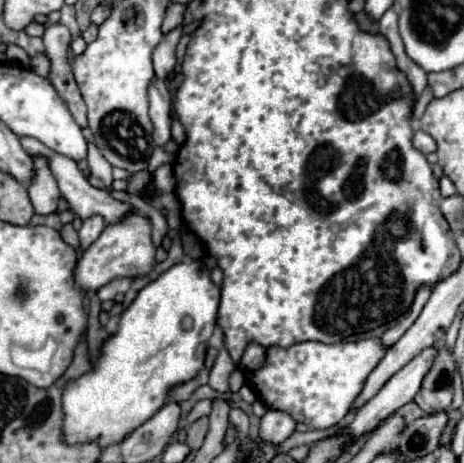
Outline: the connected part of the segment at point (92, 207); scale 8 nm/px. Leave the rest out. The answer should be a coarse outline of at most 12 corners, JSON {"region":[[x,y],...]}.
{"region":[[21,138],[29,154],[49,158],[63,198],[81,220],[99,214],[117,224],[131,204],[91,186],[75,160]]}

